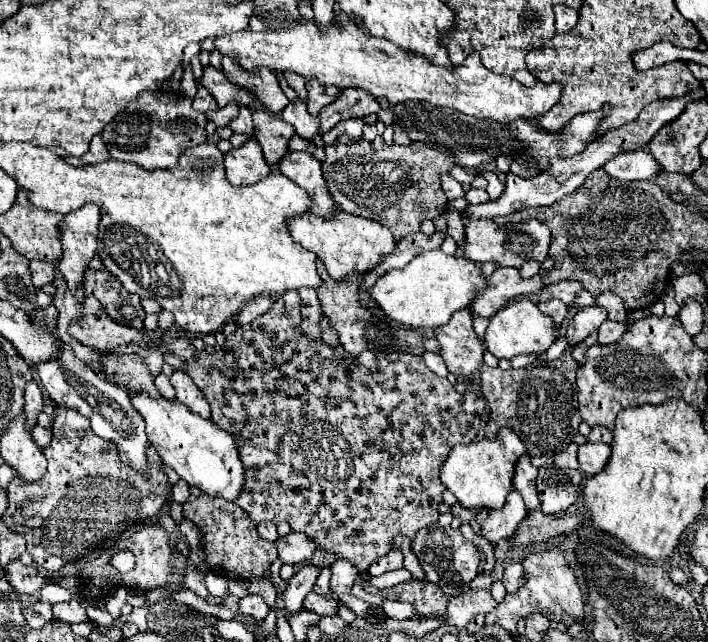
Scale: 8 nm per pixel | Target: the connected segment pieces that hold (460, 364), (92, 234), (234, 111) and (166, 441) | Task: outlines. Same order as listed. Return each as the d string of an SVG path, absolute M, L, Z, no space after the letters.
M459 310L451 320L435 330L441 344L441 356L455 376L469 376L483 366L485 344L475 334L473 316L469 310Z
M85 204L65 216L65 222L61 226L63 258L57 268L65 276L71 292L77 292L77 288L83 284L89 262L97 254L99 222L101 212L95 204Z
M231 102L229 106L219 108L217 112L207 112L207 118L209 118L211 122L215 122L215 126L223 128L223 126L227 126L237 114L239 114L239 104L237 104L237 102Z
M131 392L131 404L145 420L149 442L159 452L161 460L179 474L179 478L209 496L221 496L229 502L237 498L243 486L243 464L229 432L221 430L213 420L191 414L191 410L179 400L153 400L145 392Z

